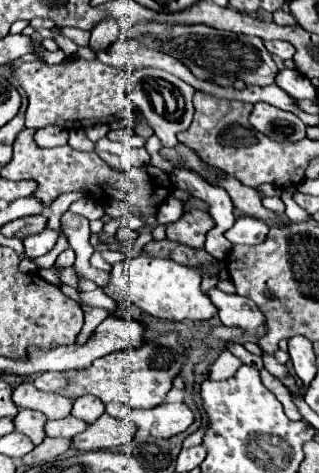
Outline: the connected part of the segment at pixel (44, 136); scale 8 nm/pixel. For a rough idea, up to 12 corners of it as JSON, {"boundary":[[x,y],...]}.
{"boundary":[[44,126],[34,132],[42,148],[64,146],[68,130]]}

